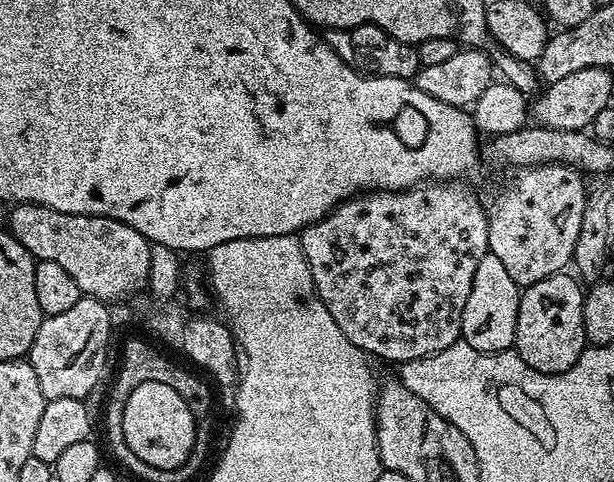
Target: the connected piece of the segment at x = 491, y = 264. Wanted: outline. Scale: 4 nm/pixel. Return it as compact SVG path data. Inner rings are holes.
M487 252L477 263L477 272L473 275L473 287L469 287L469 300L461 315L461 339L473 347L473 351L482 353L506 353L514 346L517 331L517 311L521 287L513 283L513 278L497 255Z

